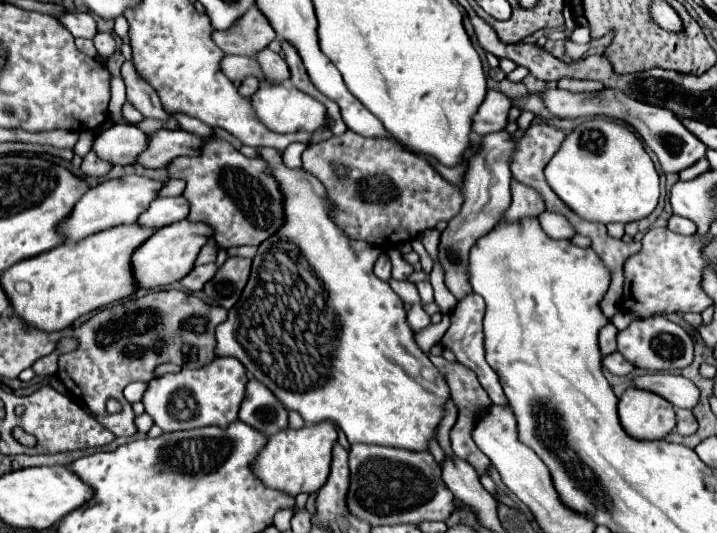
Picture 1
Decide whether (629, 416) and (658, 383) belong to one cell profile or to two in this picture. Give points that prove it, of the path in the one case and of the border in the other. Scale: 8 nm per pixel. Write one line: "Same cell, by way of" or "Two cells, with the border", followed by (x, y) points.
Two cells, with the border (632, 385), (634, 388), (647, 390), (661, 396), (664, 400), (668, 400), (675, 409)

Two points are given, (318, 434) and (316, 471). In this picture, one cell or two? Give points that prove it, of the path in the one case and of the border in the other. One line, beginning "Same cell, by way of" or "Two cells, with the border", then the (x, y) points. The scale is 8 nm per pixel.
Same cell, by way of (309, 454)

